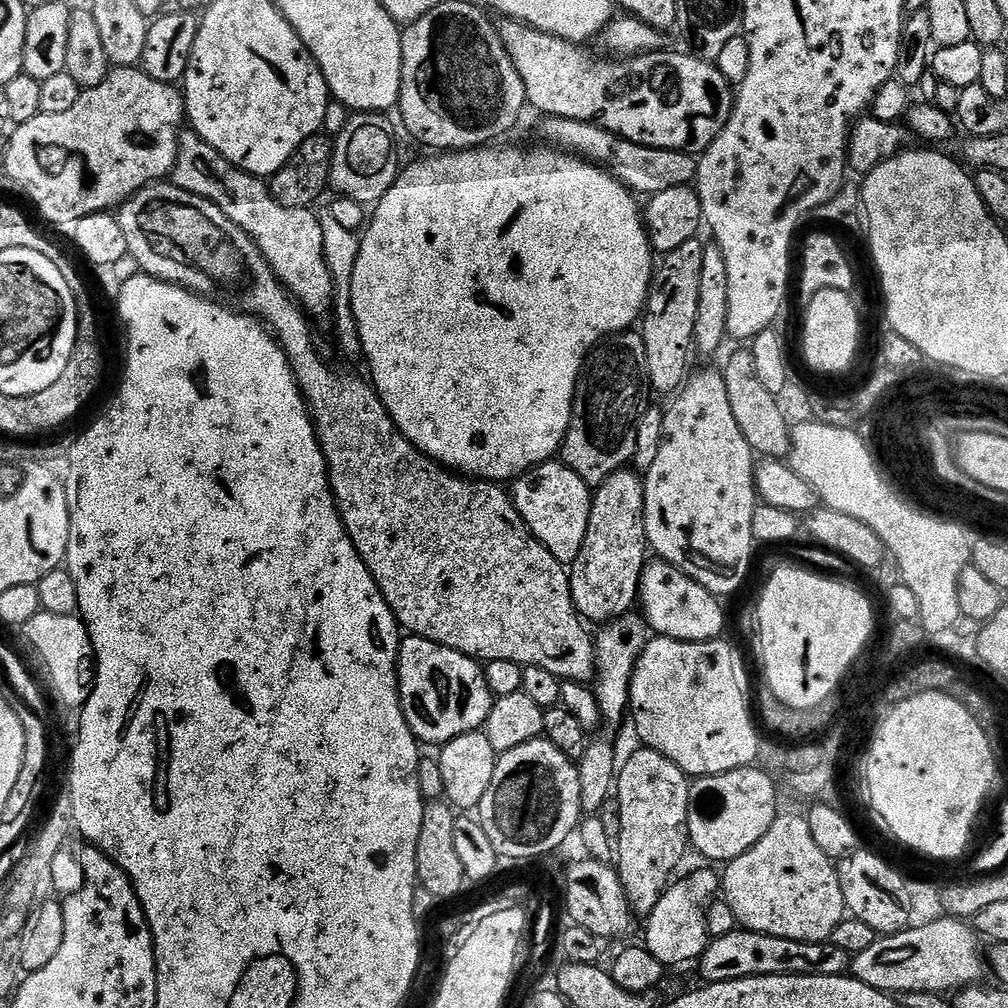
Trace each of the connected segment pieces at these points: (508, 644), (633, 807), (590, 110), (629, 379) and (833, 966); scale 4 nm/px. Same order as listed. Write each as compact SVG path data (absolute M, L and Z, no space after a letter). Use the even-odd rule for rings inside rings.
M157 182L148 184L142 190L135 192L126 203L121 204L118 209L118 219L121 224L121 230L126 236L126 246L128 254L138 258L142 273L149 276L155 276L158 280L165 280L167 284L179 284L181 288L188 289L198 296L207 296L208 299L223 304L235 311L245 313L256 317L270 329L273 336L279 340L284 348L284 353L288 356L288 361L292 363L292 369L296 375L296 381L303 392L305 401L312 413L312 423L316 426L316 437L320 440L320 448L324 451L324 457L328 463L328 477L332 493L336 499L336 505L340 511L342 522L362 558L362 562L370 570L374 582L380 588L380 593L386 598L390 610L396 615L396 622L405 633L413 636L421 636L430 642L438 642L450 650L458 650L462 654L471 656L473 660L487 662L490 660L505 660L514 662L524 668L530 666L542 666L542 670L550 670L550 674L559 676L561 681L568 682L573 680L576 684L584 684L593 679L596 675L596 649L593 633L587 632L585 621L576 611L575 603L571 596L571 582L569 580L569 569L563 564L559 564L550 554L538 538L524 524L524 519L518 514L516 505L512 503L511 495L504 492L499 483L489 482L487 480L478 480L475 478L465 478L447 468L443 464L437 464L435 460L422 454L414 445L411 444L400 433L398 426L390 418L386 406L376 389L372 387L367 379L355 376L352 372L339 372L336 368L331 368L324 361L324 356L320 353L320 348L316 345L316 336L312 333L312 328L308 325L310 316L307 311L294 299L291 292L285 288L284 284L274 274L274 270L266 262L264 255L258 250L258 246L214 202L210 202L201 196L190 194L171 182Z
M640 746L637 749L618 768L614 798L620 807L620 839L615 841L614 856L624 863L619 865L618 871L633 913L644 918L677 875L676 867L683 862L684 851L689 851L688 811L692 786L689 776L670 762L670 758L653 748ZM632 864L648 865L635 868Z
M501 19L498 31L502 46L506 46L506 54L510 54L510 62L514 62L514 70L518 70L522 78L527 103L544 112L545 117L557 116L590 122L638 146L703 154L712 145L714 138L722 134L732 113L734 85L720 73L711 59L661 50L641 52L638 56L630 56L619 62L615 59L606 62L591 56L584 49L587 47L575 40L563 40L549 32L531 28L520 20Z
M629 330L601 340L588 353L576 384L570 426L559 450L559 459L590 486L604 484L610 474L627 469L633 463L642 414L650 407L648 395L653 392L652 383L648 381L643 335Z
M737 930L715 937L700 957L698 967L701 981L709 984L741 980L747 976L843 976L850 968L850 953L831 942L807 944L761 932Z

